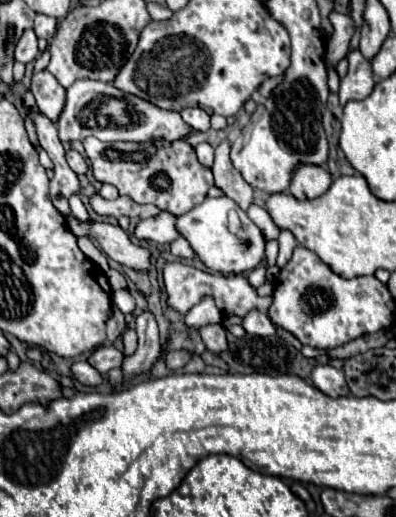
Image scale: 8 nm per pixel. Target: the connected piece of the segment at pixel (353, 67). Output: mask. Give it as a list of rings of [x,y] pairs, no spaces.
[[[351,51],[347,59],[349,59],[349,73],[345,79],[341,79],[341,87],[339,87],[341,105],[345,105],[351,99],[369,97],[369,93],[375,87],[371,61],[367,61],[359,51]]]

